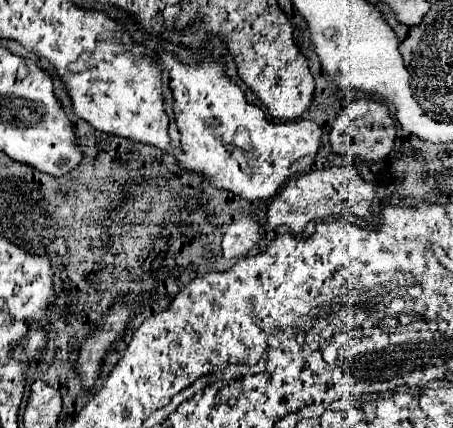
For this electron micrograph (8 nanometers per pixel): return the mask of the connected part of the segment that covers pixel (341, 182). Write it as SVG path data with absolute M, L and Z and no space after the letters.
M352 165L333 166L317 169L299 179L289 181L267 205L267 229L277 229L281 225L289 227L291 233L301 233L309 221L337 215L357 215L363 219L373 219L371 201L375 199L375 187L365 183Z

